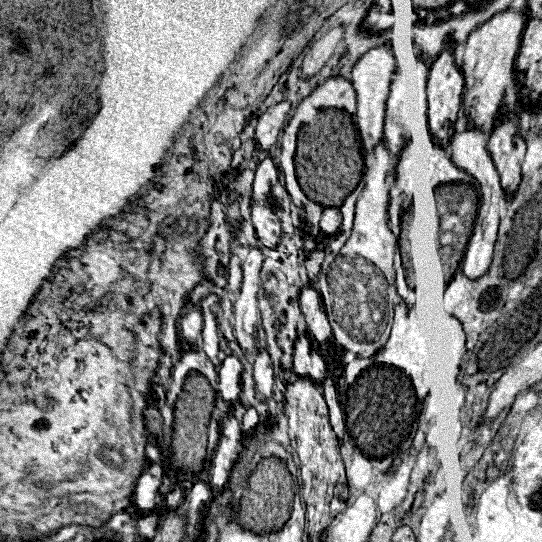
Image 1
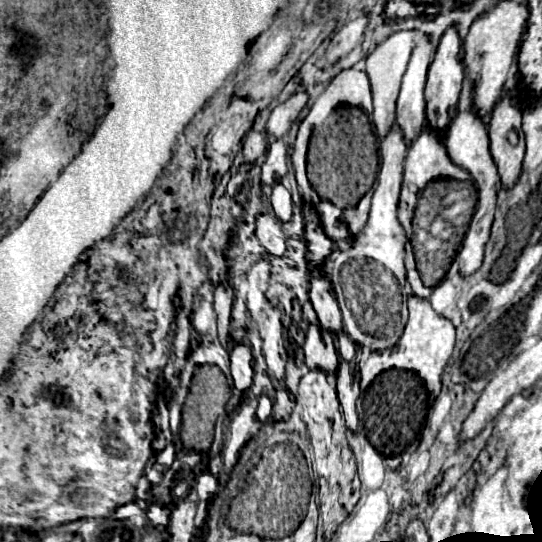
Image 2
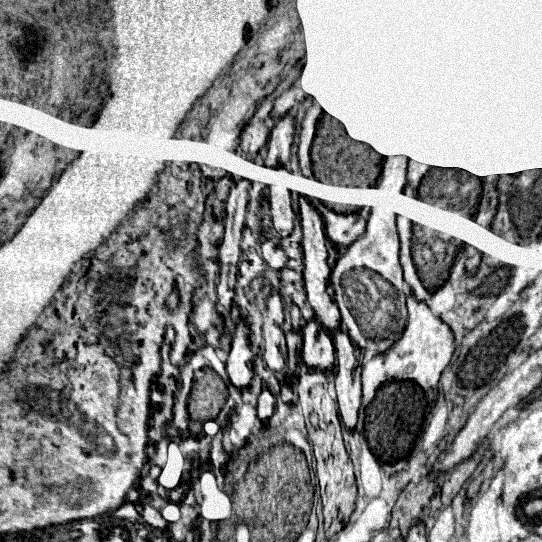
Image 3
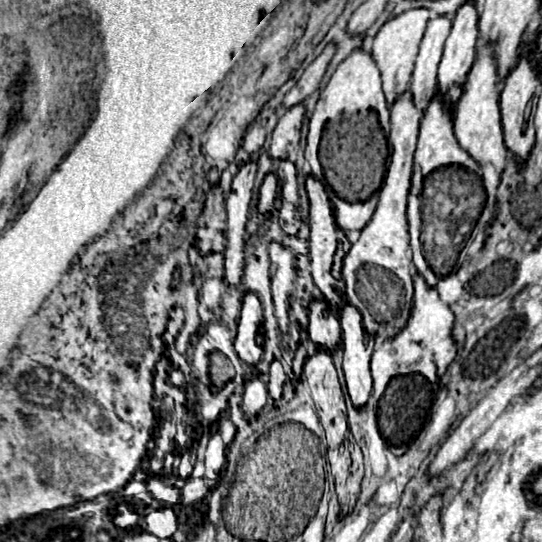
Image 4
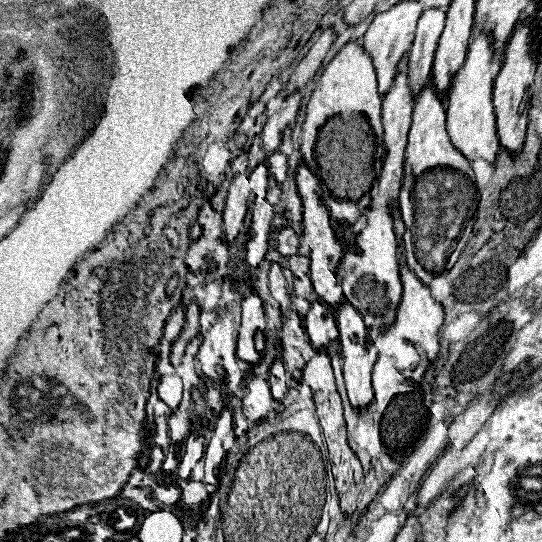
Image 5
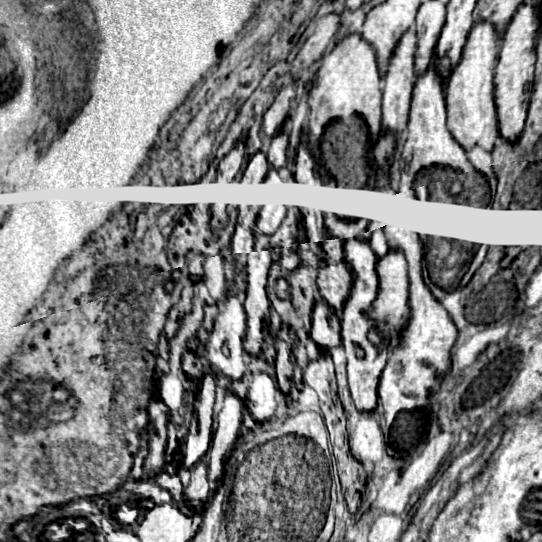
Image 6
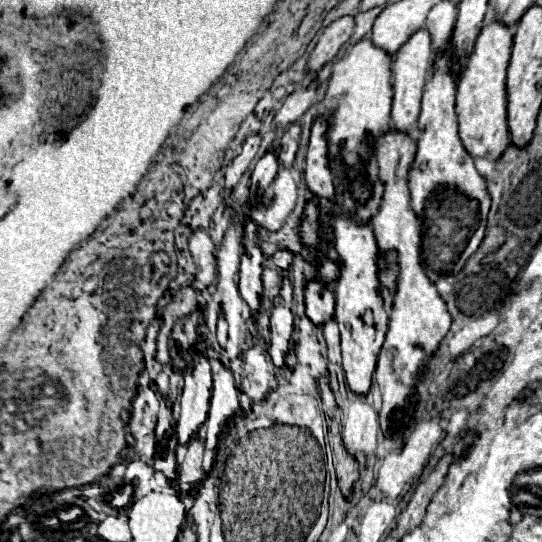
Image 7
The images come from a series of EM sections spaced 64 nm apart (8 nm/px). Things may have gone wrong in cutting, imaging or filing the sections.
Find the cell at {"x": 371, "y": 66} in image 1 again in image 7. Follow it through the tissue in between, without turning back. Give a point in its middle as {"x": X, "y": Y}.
{"x": 400, "y": 21}

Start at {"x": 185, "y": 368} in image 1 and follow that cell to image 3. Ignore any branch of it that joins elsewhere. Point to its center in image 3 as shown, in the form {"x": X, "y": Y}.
{"x": 212, "y": 356}

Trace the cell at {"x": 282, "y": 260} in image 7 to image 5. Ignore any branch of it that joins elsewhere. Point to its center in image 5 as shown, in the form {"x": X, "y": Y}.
{"x": 288, "y": 237}

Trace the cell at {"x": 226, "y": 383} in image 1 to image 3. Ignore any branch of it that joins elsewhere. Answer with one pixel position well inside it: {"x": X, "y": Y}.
{"x": 240, "y": 364}

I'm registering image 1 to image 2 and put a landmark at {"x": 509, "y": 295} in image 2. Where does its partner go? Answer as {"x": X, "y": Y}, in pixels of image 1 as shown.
{"x": 521, "y": 293}

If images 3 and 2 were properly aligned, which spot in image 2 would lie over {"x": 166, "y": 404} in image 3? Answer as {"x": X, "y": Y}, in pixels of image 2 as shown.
{"x": 169, "y": 394}

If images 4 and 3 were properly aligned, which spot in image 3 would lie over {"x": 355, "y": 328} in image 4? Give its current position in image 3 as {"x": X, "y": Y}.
{"x": 348, "y": 339}

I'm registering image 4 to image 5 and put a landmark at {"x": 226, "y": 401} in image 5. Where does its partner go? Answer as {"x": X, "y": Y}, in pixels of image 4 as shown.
{"x": 226, "y": 389}

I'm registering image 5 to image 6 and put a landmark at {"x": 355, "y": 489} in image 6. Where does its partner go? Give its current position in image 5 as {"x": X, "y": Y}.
{"x": 352, "y": 486}

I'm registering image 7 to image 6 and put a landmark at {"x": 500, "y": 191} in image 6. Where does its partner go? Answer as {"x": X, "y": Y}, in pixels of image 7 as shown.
{"x": 491, "y": 209}

